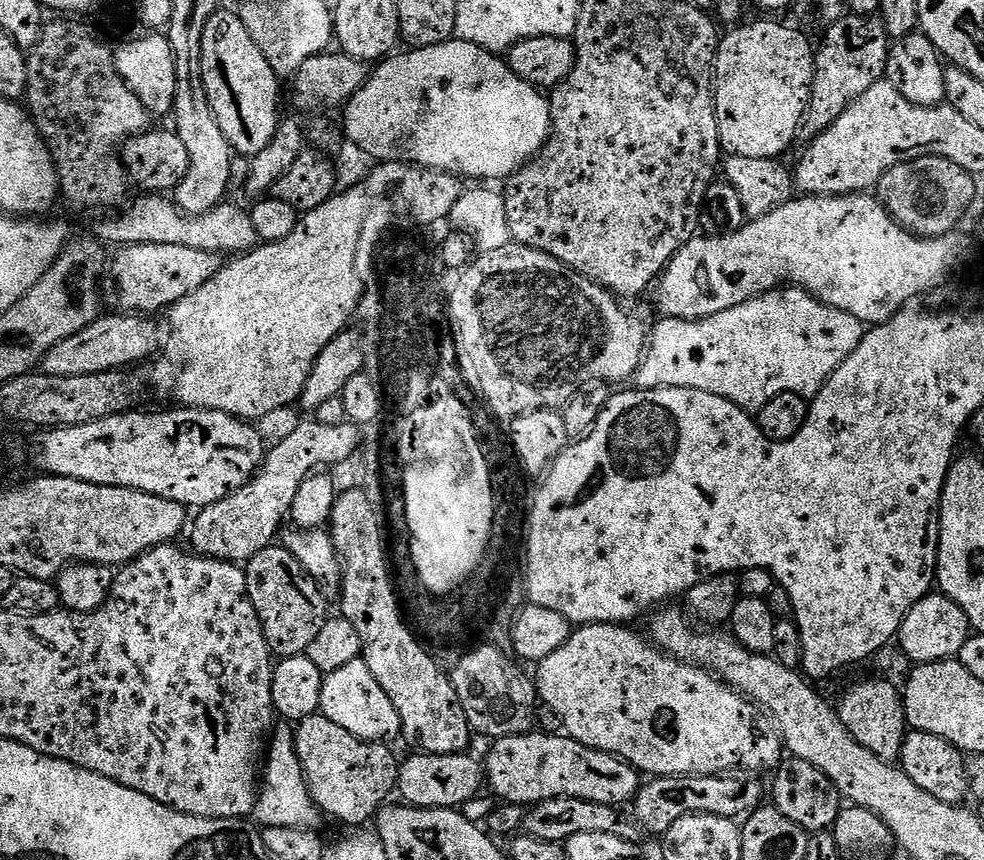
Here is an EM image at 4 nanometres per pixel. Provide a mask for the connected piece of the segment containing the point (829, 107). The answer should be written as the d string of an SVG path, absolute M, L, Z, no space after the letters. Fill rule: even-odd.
M844 15L840 21L828 26L824 33L824 41L818 44L814 52L816 69L812 100L815 108L820 109L823 123L830 125L870 87L885 79L890 39L883 23L867 15Z

